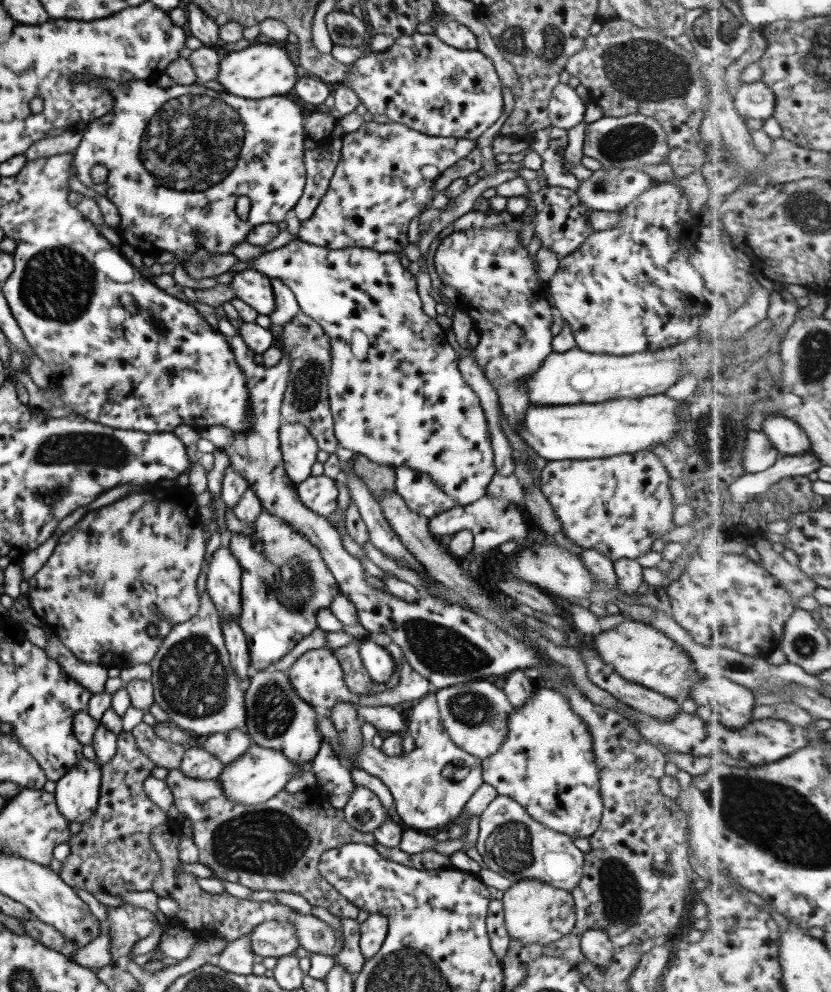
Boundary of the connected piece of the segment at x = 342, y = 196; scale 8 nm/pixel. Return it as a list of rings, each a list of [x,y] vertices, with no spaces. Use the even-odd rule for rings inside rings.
[[[364,122],[359,130],[343,137],[341,158],[336,164],[329,187],[320,199],[315,213],[308,220],[301,221],[299,239],[329,249],[360,247],[381,253],[404,251],[409,243],[408,224],[421,214],[421,206],[422,210],[438,208],[441,211],[448,206],[449,198],[443,191],[433,190],[436,174],[450,169],[455,162],[466,158],[475,146],[475,140],[428,136],[426,133],[407,128],[404,124]]]

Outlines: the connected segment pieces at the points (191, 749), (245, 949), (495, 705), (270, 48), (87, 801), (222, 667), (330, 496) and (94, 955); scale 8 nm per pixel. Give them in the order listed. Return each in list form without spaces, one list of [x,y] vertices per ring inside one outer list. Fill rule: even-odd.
[[[192,744],[185,750],[179,769],[190,778],[210,780],[216,779],[224,766],[223,762],[206,750]]]
[[[245,935],[236,941],[229,941],[224,951],[215,957],[214,965],[225,972],[250,976],[253,974],[254,958],[250,935]]]
[[[481,679],[437,689],[435,695],[442,725],[456,746],[482,761],[500,750],[508,735],[509,716],[515,709],[503,689]]]
[[[284,43],[254,44],[239,52],[223,53],[219,66],[215,80],[224,86],[226,93],[245,99],[285,95],[292,92],[300,78],[299,68],[290,61]]]
[[[83,759],[56,782],[54,798],[58,810],[70,823],[84,824],[99,805],[101,765]]]
[[[207,590],[199,596],[199,612],[190,620],[174,625],[159,646],[151,662],[153,693],[156,704],[171,718],[173,726],[193,731],[198,736],[236,730],[245,725],[245,689],[232,668],[221,629],[221,616],[212,604]]]
[[[324,474],[303,480],[297,485],[295,492],[304,507],[320,516],[329,518],[338,508],[336,480]]]
[[[107,921],[101,922],[101,933],[94,938],[88,945],[80,947],[76,950],[76,954],[70,958],[74,963],[80,967],[88,968],[90,970],[97,968],[104,968],[104,966],[114,965],[112,957],[110,957],[110,934],[109,923]]]

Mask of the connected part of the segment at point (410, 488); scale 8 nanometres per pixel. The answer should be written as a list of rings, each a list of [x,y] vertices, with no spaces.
[[[398,467],[395,474],[395,492],[404,500],[408,510],[432,519],[458,506],[452,497],[436,485],[430,475],[408,467]]]

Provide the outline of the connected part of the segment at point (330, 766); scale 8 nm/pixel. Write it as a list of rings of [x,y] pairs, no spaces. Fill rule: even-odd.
[[[328,741],[321,742],[318,754],[314,757],[311,770],[324,794],[328,796],[330,805],[342,809],[354,793],[349,769],[342,765]]]

